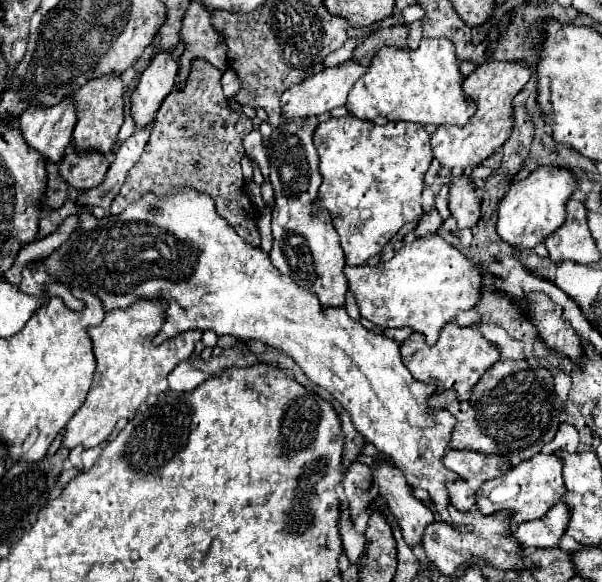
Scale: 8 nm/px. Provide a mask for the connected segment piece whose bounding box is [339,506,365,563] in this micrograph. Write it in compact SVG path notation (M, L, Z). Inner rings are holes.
M340 506L339 531L346 555L351 563L358 563L364 554L364 534L356 532L350 519L343 521L344 509Z

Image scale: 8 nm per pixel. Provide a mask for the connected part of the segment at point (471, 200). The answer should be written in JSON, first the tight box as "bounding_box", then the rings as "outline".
{"bounding_box":[449,176,479,230],"outline":[[[461,176],[451,182],[449,194],[449,210],[457,220],[459,230],[473,228],[479,222],[479,198],[475,196],[475,188],[471,186],[471,178]]]}

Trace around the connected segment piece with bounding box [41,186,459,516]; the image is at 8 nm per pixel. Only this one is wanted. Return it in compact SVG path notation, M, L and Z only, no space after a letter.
M183 186L165 196L147 192L135 204L129 204L121 214L107 214L105 218L93 216L91 210L83 206L79 210L77 228L79 230L75 230L63 246L41 260L47 274L57 278L57 282L47 286L47 296L59 296L71 310L83 310L85 304L75 298L71 290L85 288L101 300L107 312L115 308L125 310L143 298L165 300L165 324L153 338L155 346L185 330L213 330L217 336L229 334L241 340L257 340L267 348L271 346L285 352L295 360L295 364L299 364L311 382L325 388L349 412L357 432L371 442L377 452L393 460L393 464L405 474L407 484L425 488L435 502L437 512L441 516L445 514L449 504L445 484L459 478L441 464L441 458L449 448L447 442L455 426L455 418L447 410L435 410L429 414L427 398L433 394L435 386L419 382L411 376L401 362L399 344L395 340L363 328L357 320L349 318L345 308L331 308L323 314L315 294L295 286L293 278L281 274L271 264L269 256L261 252L261 248L247 244L227 224L227 220L217 214L211 196Z

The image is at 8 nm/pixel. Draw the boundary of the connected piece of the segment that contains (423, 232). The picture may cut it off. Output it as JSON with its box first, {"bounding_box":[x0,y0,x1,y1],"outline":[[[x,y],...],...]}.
{"bounding_box":[415,210,443,236],"outline":[[[431,210],[431,212],[425,212],[415,228],[415,234],[417,236],[427,236],[427,234],[435,234],[437,228],[443,224],[443,218],[439,216],[437,210]]]}

